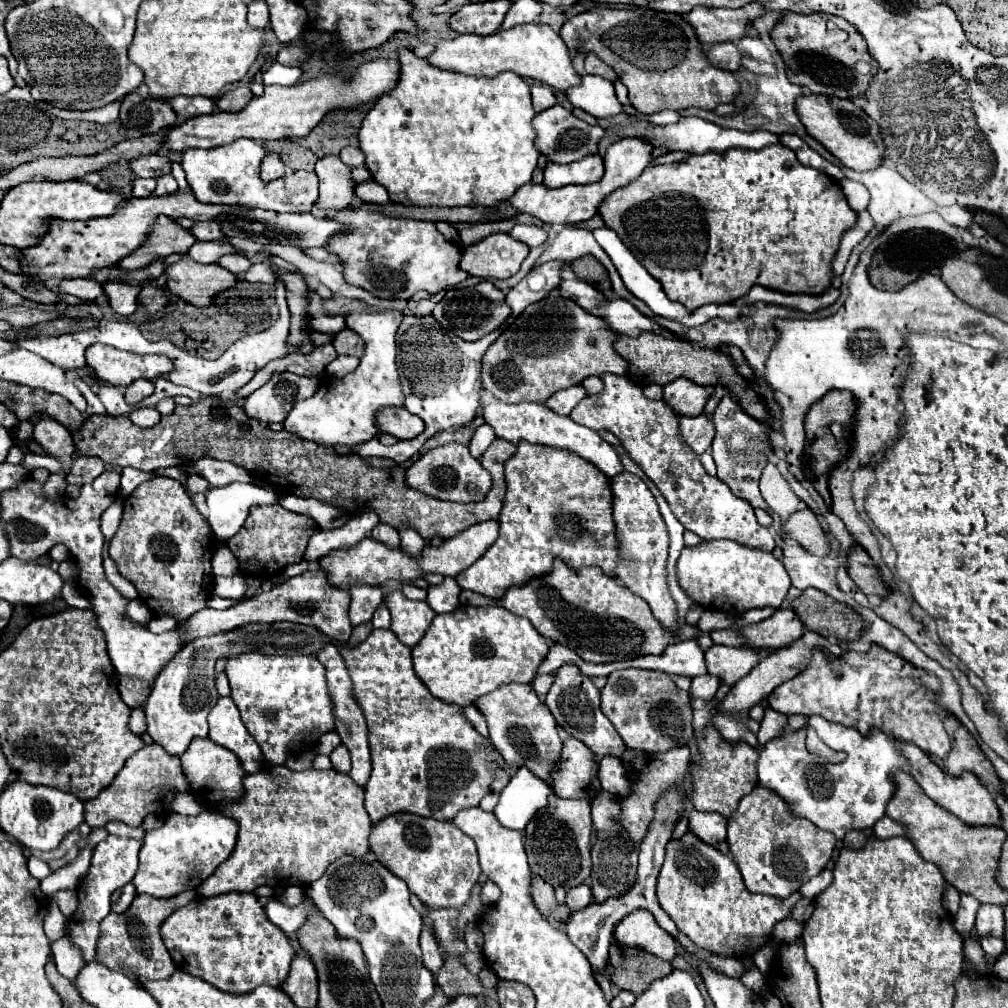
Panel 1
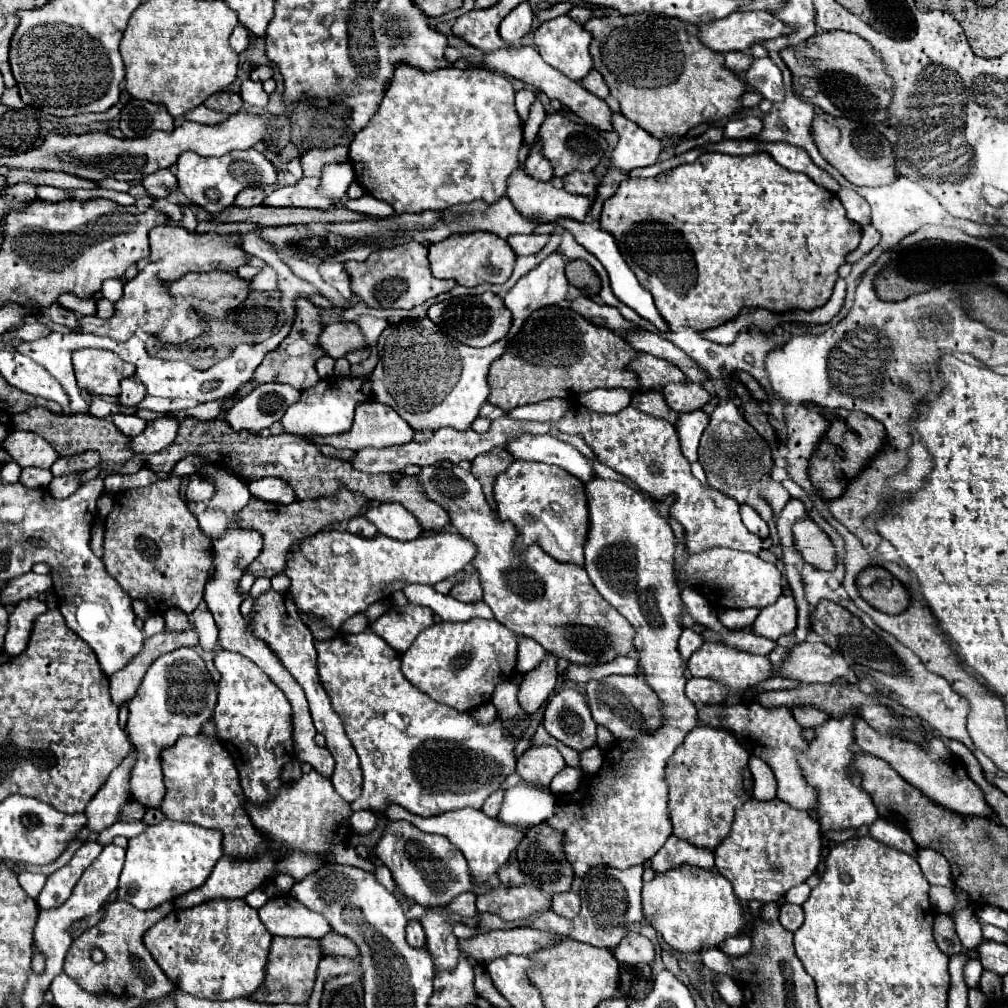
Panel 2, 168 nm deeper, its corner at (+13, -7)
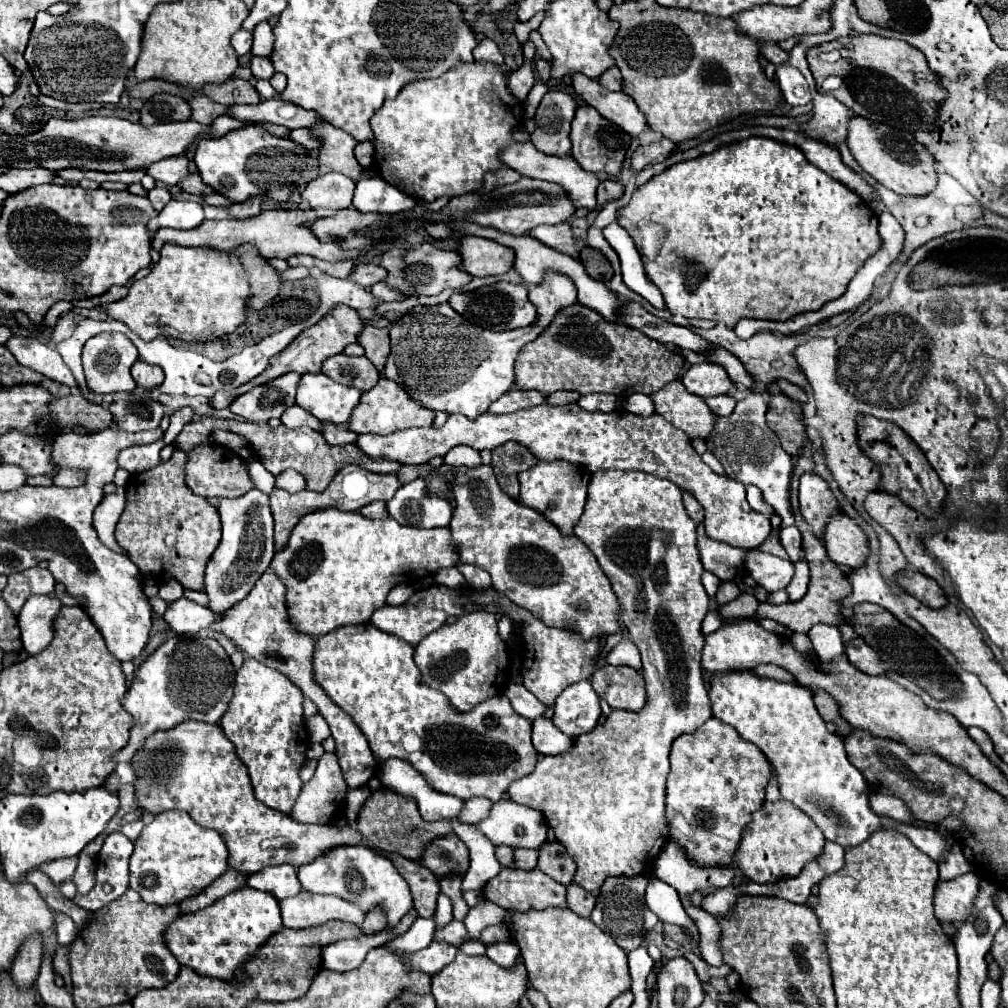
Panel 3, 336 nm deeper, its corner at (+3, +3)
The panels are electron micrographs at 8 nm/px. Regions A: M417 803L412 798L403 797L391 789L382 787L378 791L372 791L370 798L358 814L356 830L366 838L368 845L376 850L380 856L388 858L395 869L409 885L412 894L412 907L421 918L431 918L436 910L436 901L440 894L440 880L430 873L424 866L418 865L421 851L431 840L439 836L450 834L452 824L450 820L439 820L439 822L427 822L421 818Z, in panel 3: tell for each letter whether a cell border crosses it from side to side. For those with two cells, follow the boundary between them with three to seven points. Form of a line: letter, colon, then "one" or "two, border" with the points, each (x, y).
A: two, border (377, 851), (395, 852), (417, 861)

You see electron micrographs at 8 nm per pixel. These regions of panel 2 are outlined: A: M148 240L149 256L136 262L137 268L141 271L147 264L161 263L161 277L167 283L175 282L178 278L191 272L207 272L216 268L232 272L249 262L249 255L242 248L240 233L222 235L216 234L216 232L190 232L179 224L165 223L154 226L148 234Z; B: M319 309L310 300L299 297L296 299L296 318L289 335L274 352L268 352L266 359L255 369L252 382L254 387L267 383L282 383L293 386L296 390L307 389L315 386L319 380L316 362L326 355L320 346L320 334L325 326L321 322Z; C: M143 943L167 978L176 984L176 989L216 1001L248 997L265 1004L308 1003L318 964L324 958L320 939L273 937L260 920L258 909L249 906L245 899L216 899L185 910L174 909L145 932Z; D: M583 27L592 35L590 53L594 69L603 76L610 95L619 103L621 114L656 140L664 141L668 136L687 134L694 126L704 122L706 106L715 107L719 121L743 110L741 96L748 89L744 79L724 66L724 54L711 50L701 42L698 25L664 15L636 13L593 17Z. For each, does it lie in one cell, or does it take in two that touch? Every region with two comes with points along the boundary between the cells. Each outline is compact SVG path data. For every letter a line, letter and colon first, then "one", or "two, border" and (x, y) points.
A: one
B: one
C: two, border (273, 937), (270, 941), (264, 965), (262, 982), (248, 997)
D: one

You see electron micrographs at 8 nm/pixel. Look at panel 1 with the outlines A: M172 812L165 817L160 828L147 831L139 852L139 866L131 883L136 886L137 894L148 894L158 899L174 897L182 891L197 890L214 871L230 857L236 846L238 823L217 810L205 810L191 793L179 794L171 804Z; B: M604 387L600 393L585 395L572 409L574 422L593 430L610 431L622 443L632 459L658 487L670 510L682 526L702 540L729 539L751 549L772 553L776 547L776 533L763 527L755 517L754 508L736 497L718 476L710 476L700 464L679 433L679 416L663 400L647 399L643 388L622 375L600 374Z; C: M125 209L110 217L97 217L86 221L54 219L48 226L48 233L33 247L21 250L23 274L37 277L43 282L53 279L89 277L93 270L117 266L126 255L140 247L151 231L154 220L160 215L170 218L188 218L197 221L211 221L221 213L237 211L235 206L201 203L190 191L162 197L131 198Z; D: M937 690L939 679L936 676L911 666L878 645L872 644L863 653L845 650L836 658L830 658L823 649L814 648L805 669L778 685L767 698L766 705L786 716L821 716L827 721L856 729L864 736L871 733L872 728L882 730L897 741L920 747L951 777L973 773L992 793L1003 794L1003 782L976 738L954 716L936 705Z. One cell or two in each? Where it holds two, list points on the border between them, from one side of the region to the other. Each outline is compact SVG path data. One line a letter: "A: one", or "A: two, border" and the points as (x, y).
A: two, border (205, 810), (195, 815), (172, 812)
B: one
C: one
D: one

